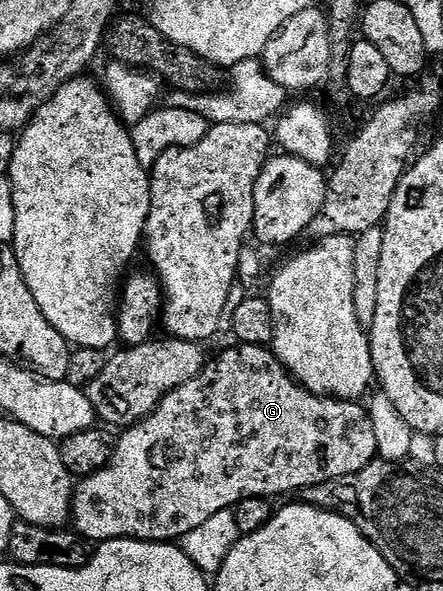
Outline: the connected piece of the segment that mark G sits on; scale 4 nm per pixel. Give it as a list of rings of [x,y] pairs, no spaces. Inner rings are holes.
[[[241,343],[236,348],[228,348],[221,354],[217,360],[209,359],[204,365],[204,369],[199,372],[194,378],[190,378],[190,382],[186,382],[182,386],[178,386],[174,391],[166,396],[150,415],[145,420],[140,420],[137,424],[131,425],[119,433],[116,449],[110,458],[110,462],[105,468],[94,473],[92,476],[85,476],[75,485],[72,494],[72,514],[70,517],[71,523],[74,525],[75,531],[79,532],[86,540],[93,542],[103,542],[106,540],[150,540],[153,542],[178,542],[183,536],[190,534],[192,530],[197,530],[198,526],[202,526],[204,522],[213,518],[214,514],[219,511],[226,511],[228,509],[235,509],[237,504],[242,503],[246,498],[254,498],[255,496],[263,496],[265,498],[277,498],[276,496],[284,496],[287,492],[296,492],[296,494],[303,493],[306,488],[313,488],[322,482],[330,482],[334,478],[346,478],[346,474],[358,474],[358,470],[362,470],[366,466],[370,466],[372,460],[377,459],[378,443],[374,436],[374,426],[371,425],[371,418],[369,416],[369,409],[363,403],[354,400],[335,400],[332,396],[319,396],[310,390],[306,390],[297,382],[293,376],[289,376],[287,370],[284,368],[284,363],[276,357],[275,352],[271,347],[264,347],[262,345],[250,345]]]

